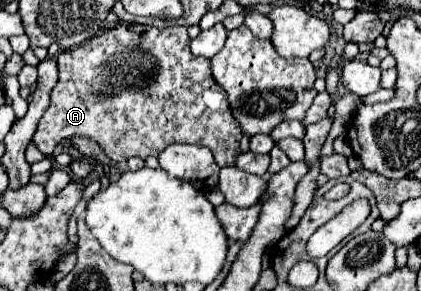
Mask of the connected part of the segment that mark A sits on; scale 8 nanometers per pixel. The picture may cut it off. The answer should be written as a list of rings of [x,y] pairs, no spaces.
[[[125,23],[93,37],[77,49],[61,51],[57,57],[59,81],[51,91],[51,105],[33,135],[35,147],[43,155],[53,155],[59,141],[85,137],[99,143],[109,159],[125,161],[129,157],[159,157],[159,153],[173,143],[193,143],[209,147],[219,167],[233,165],[239,155],[241,125],[233,121],[225,91],[213,81],[211,61],[191,55],[189,43],[191,39],[187,37],[185,27],[157,29],[153,25]]]

